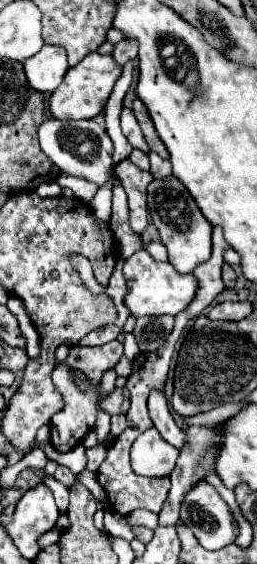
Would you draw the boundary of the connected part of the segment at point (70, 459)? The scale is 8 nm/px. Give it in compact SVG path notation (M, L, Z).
M44 445L43 450L49 460L56 461L59 465L67 466L74 474L86 468L86 448L78 446L72 452L59 453L52 445Z

